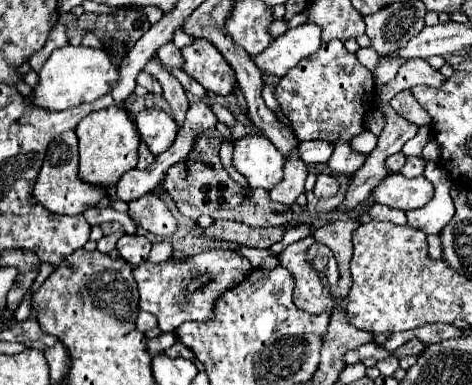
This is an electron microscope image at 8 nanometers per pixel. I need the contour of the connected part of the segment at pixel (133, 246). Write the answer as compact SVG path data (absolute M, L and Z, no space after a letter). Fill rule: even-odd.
M123 235L117 241L117 251L127 263L137 267L141 261L147 261L151 251L151 241L141 235Z

